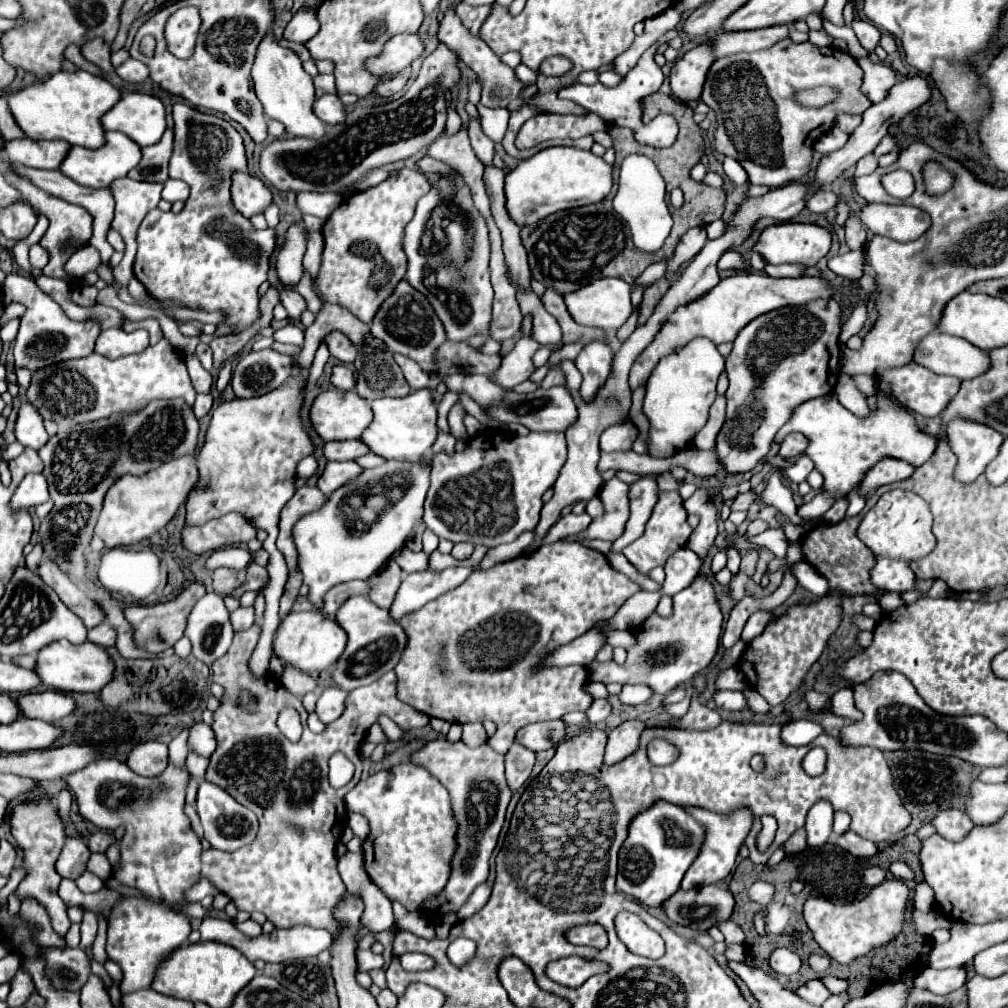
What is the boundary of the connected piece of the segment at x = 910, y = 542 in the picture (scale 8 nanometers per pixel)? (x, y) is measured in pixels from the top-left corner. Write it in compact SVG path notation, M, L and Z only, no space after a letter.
M904 489L884 493L878 503L864 515L857 535L876 557L876 567L872 569L872 583L876 587L897 592L907 592L910 588L915 588L915 580L912 579L915 574L910 569L910 561L922 559L936 545L928 503L912 491Z

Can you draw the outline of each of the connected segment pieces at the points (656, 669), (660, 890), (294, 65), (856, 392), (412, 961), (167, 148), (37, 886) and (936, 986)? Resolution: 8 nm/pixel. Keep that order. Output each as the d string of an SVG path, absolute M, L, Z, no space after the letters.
M700 573L694 579L694 583L690 583L690 587L674 595L672 601L674 605L670 617L660 617L654 611L640 627L634 629L634 635L638 635L638 643L626 649L628 657L624 665L618 665L616 661L606 661L606 663L592 661L586 667L590 671L590 681L600 681L604 685L608 683L648 685L652 693L666 695L678 685L688 683L702 669L710 667L710 663L718 653L718 643L724 623L714 585L708 581L704 573Z
M656 803L648 811L634 817L628 839L620 849L616 891L630 895L634 901L648 907L662 907L678 889L686 869L698 857L704 843L704 827L686 809L672 803Z
M272 31L270 35L266 35L266 39L262 39L262 45L258 45L256 61L252 67L252 81L266 117L284 123L286 131L294 137L318 139L324 135L326 123L320 121L312 111L312 103L316 97L312 77L302 69L300 57L290 47L282 47L274 39Z
M840 377L838 379L838 385L834 389L834 393L838 395L838 401L852 413L860 415L860 417L866 417L870 415L870 407L866 403L866 395L856 387L856 383L848 377Z
M408 953L406 955L406 971L428 971L434 967L434 961L428 957L428 955L412 955Z
M166 129L160 143L142 149L142 161L138 163L138 167L134 167L134 171L130 171L128 177L136 181L164 183L168 179L168 161L172 155L172 141L174 141L174 133L172 129Z
M34 799L32 803L16 805L10 813L10 823L12 823L12 835L16 841L16 847L22 849L22 855L24 855L24 867L30 871L28 877L18 887L18 895L20 895L20 899L24 899L28 895L36 897L48 909L54 931L58 931L60 935L66 935L66 931L70 927L70 919L66 915L66 905L58 897L58 883L62 877L56 873L56 867L54 867L56 859L62 851L64 839L66 839L64 823L60 821L58 811L52 807L52 803L48 799Z
M964 967L958 969L928 969L924 973L920 973L914 979L914 987L918 989L928 989L936 995L948 995L954 989L962 987L966 981L966 971Z

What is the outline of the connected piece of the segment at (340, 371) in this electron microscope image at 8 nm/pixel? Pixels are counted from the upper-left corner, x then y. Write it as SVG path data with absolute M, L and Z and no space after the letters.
M336 365L336 367L332 369L330 381L332 381L332 385L334 385L336 389L340 389L340 391L350 391L350 389L356 387L354 371L352 371L352 367L348 367L348 365Z

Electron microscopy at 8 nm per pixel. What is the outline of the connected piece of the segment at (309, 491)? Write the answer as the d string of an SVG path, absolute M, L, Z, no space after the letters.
M300 487L296 495L284 505L282 515L280 515L280 535L278 535L276 545L284 553L288 569L296 567L296 547L292 541L292 527L302 515L310 511L318 511L318 507L322 507L326 499L328 497L318 487Z

